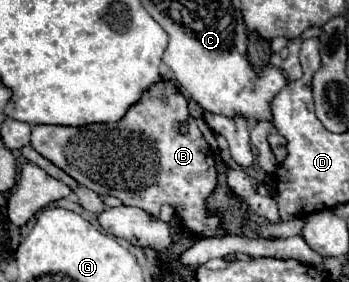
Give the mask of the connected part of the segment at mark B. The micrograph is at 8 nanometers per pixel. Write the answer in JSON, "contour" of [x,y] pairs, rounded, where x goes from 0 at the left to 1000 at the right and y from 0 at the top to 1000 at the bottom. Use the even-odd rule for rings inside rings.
{"contour":[[[501,284],[444,291],[433,312],[415,319],[404,355],[381,369],[341,433],[249,440],[226,454],[106,440],[95,447],[89,518],[117,553],[129,553],[158,589],[169,589],[181,610],[192,610],[203,631],[215,631],[226,652],[261,667],[284,695],[330,695],[352,709],[358,730],[393,730],[421,745],[427,759],[456,759],[456,738],[467,723],[490,723],[519,766],[519,787],[542,823],[564,837],[593,837],[593,844],[645,837],[645,823],[633,816],[628,773],[605,766],[587,730],[593,695],[616,674],[616,652],[622,652],[616,560],[564,433],[542,411],[536,348],[519,333],[513,298]]]}

